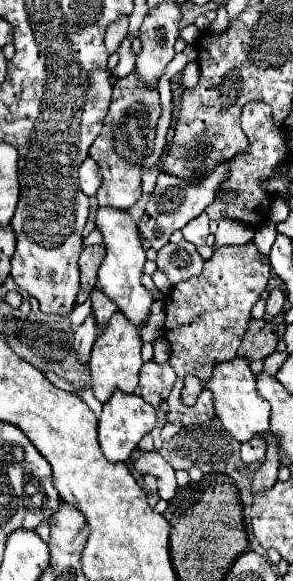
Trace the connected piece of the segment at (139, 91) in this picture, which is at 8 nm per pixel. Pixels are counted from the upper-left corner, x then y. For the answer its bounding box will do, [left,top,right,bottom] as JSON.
[89,70,161,210]

